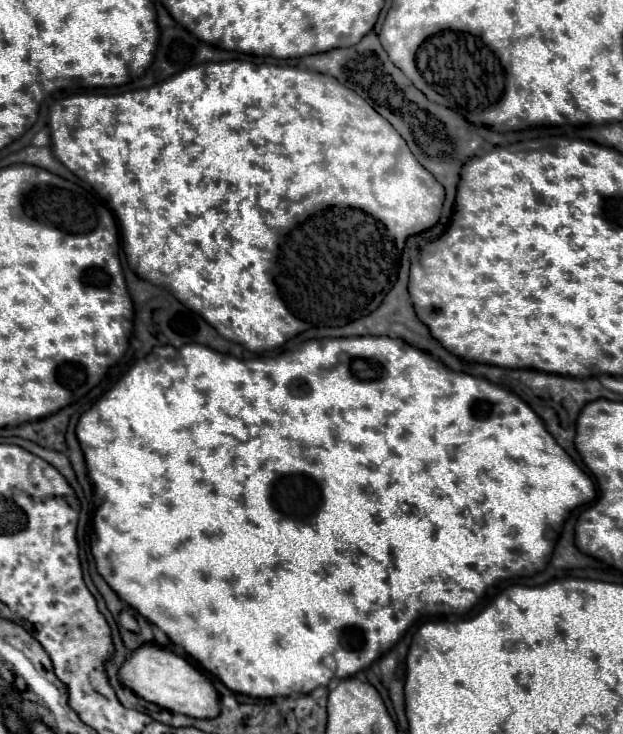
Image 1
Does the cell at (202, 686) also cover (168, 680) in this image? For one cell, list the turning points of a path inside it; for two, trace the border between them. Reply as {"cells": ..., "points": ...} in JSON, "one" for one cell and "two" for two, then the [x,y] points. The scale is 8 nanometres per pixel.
{"cells":"one","points":[[185,686]]}

